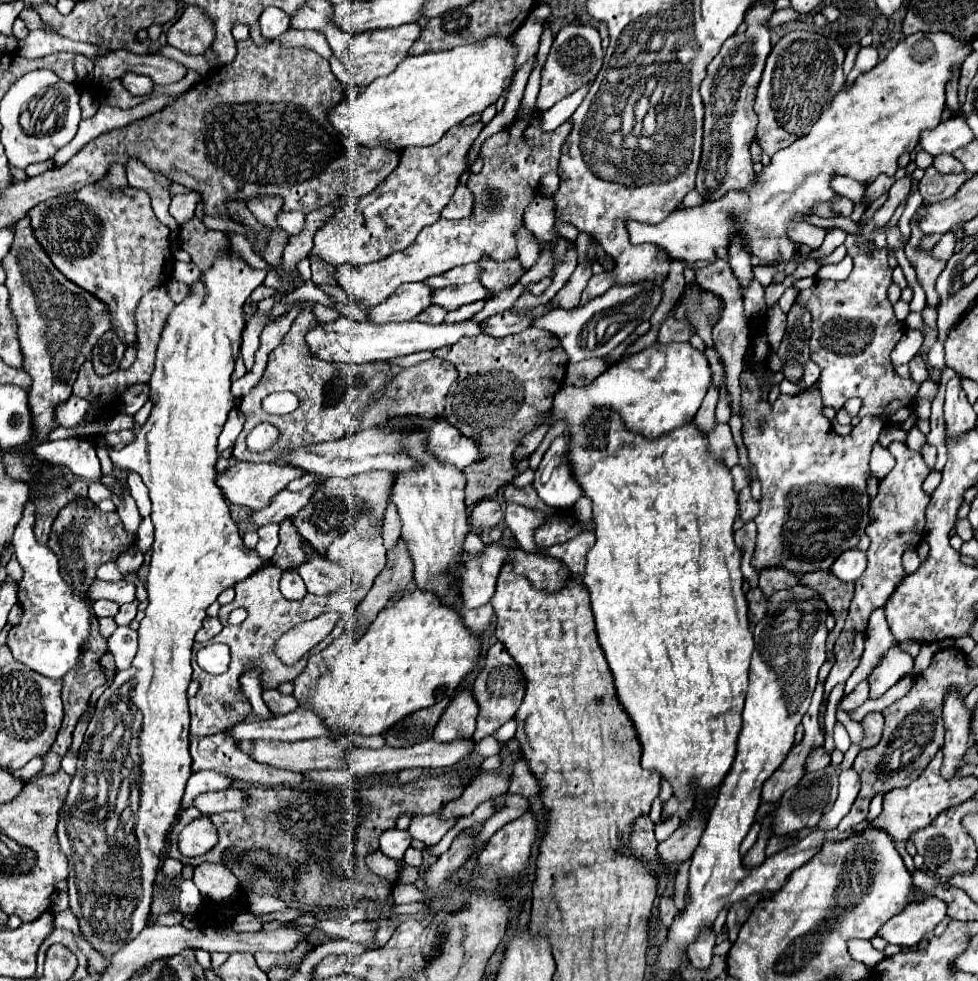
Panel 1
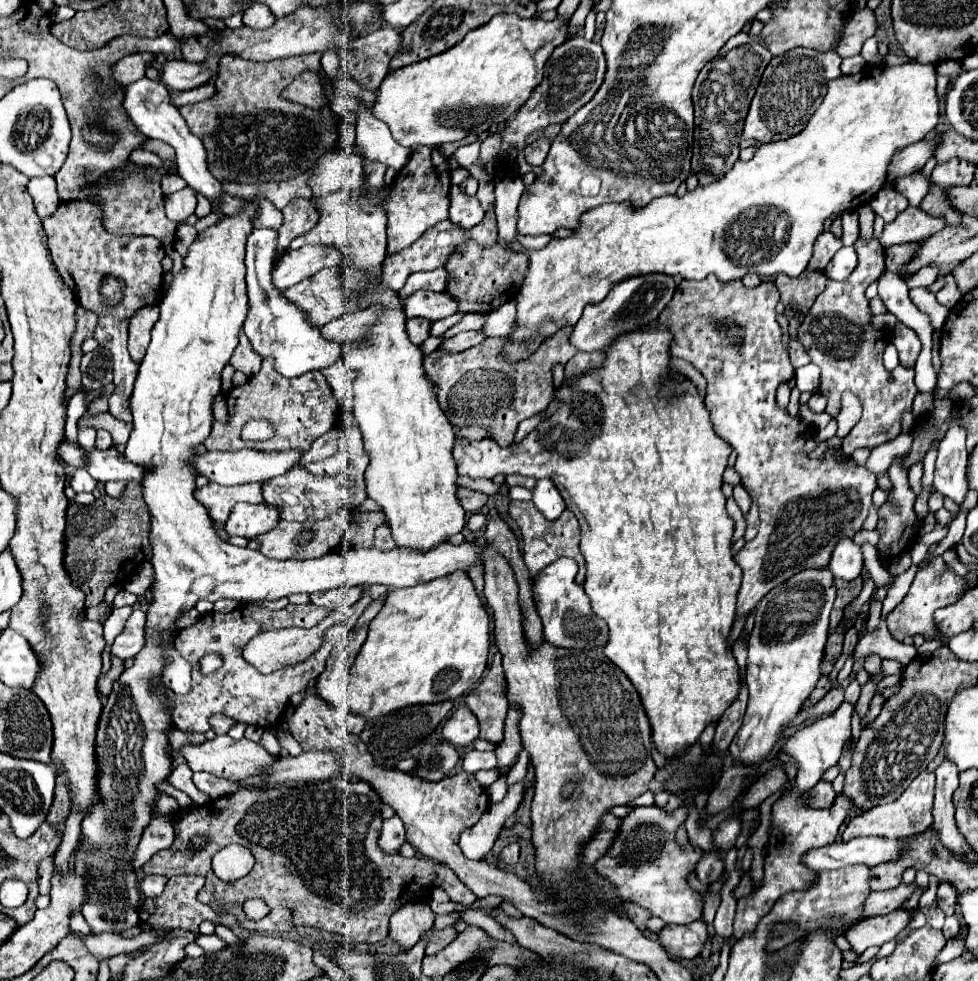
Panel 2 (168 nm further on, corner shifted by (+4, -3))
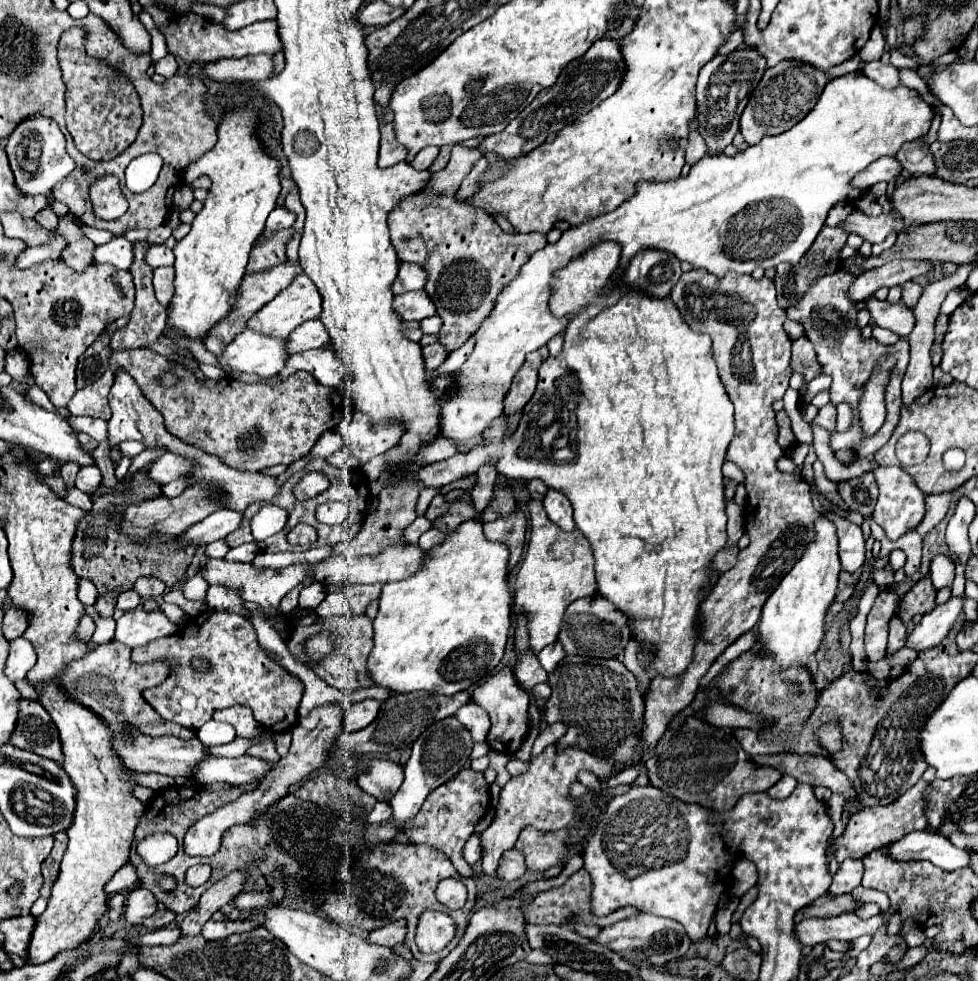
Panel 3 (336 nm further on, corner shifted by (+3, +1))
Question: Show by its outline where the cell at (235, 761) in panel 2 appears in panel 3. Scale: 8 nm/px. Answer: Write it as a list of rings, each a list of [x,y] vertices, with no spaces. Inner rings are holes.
[[[137,732],[133,744],[123,742],[121,734],[113,736],[113,748],[117,752],[117,756],[123,760],[123,764],[133,770],[133,772],[157,772],[157,774],[165,774],[165,776],[187,776],[193,774],[193,770],[197,768],[197,762],[205,760],[207,756],[211,756],[207,752],[207,746],[193,738],[193,740],[181,740],[177,736],[159,736],[159,738],[151,738],[147,734]]]

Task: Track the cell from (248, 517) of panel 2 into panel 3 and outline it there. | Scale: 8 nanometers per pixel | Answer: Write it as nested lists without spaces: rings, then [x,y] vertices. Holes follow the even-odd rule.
[[[217,510],[213,514],[209,514],[205,520],[193,524],[187,532],[183,532],[183,540],[187,544],[211,544],[215,540],[225,538],[227,534],[235,532],[237,528],[241,528],[243,522],[243,512],[237,510]]]

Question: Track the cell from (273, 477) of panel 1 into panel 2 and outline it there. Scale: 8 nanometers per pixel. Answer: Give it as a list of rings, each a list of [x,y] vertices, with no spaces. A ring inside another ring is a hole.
[[[260,482],[254,484],[238,484],[238,486],[220,486],[220,484],[206,484],[204,488],[196,490],[196,500],[206,508],[210,520],[218,526],[228,518],[230,510],[238,502],[246,504],[260,504]]]

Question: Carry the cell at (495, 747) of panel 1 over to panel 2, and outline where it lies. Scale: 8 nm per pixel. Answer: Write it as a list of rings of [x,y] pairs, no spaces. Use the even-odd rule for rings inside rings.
[[[470,750],[462,760],[462,770],[468,774],[476,774],[478,770],[492,770],[496,766],[498,766],[498,758],[494,752]]]

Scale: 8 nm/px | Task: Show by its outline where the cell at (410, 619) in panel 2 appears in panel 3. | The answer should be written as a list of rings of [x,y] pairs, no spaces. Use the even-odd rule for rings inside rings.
[[[467,520],[463,522],[455,534],[451,534],[443,544],[435,546],[429,550],[429,558],[427,564],[409,580],[403,582],[393,582],[393,584],[385,584],[381,598],[379,598],[379,612],[373,620],[373,650],[369,654],[369,676],[373,678],[373,686],[381,686],[391,690],[393,694],[401,694],[401,692],[413,692],[413,690],[427,690],[433,694],[457,694],[461,690],[467,690],[471,684],[477,686],[483,678],[487,678],[487,674],[499,664],[499,660],[503,658],[503,650],[505,650],[505,642],[507,642],[507,630],[509,630],[509,586],[507,586],[507,558],[509,558],[509,550],[505,544],[501,542],[487,542],[481,530],[481,524],[475,520]]]

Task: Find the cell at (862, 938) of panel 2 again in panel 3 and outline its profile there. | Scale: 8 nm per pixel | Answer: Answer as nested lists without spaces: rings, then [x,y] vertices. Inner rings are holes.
[[[841,914],[835,918],[807,918],[795,926],[795,934],[803,946],[815,946],[831,938],[851,942],[863,934],[873,936],[883,924],[883,914],[867,920],[859,918],[857,914]]]

